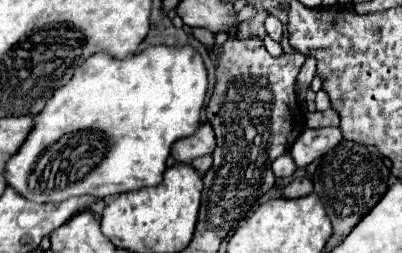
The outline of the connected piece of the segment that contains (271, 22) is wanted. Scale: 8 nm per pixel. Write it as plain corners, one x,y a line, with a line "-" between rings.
268,16
268,18
266,18
266,32
268,32
268,36
270,36
272,40
280,42
280,38
282,38
282,34
284,34
284,24
282,24
276,16

